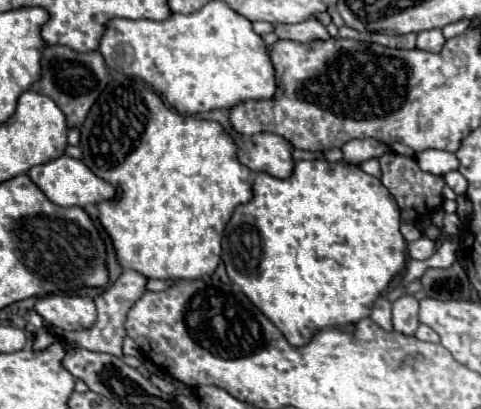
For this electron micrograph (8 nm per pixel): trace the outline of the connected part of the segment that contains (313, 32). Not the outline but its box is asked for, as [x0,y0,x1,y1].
[276,18,330,44]

